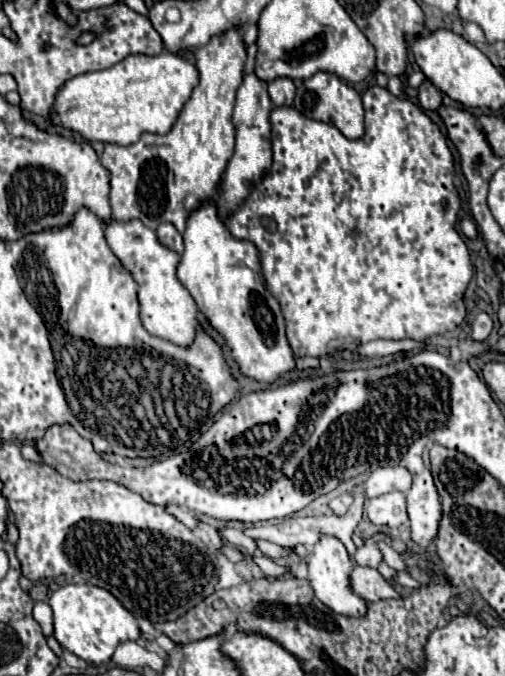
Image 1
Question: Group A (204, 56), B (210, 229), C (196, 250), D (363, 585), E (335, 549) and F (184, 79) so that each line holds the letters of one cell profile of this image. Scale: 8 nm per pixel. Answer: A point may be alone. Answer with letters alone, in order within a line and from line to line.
A
B C
D
E
F

